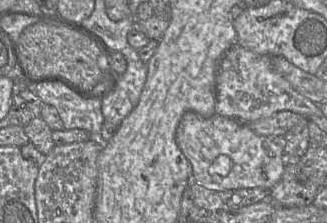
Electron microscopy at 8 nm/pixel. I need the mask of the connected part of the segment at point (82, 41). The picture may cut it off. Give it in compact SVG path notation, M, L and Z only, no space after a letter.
M33 24L22 31L16 42L20 62L32 76L62 76L90 95L101 95L110 87L109 50L101 49L79 31L61 25Z

